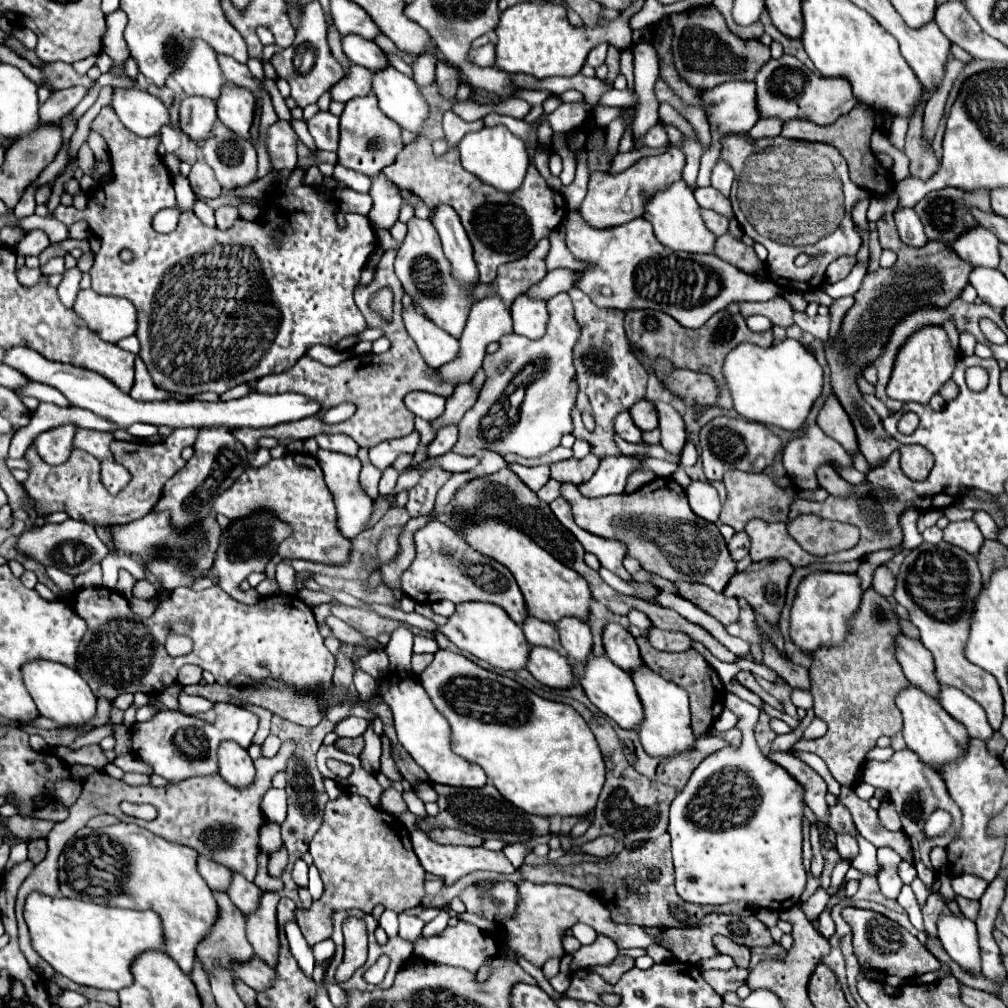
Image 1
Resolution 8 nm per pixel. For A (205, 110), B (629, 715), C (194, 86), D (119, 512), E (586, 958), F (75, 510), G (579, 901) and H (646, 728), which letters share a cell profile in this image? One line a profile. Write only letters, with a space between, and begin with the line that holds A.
A
B
C
D F
E
G
H

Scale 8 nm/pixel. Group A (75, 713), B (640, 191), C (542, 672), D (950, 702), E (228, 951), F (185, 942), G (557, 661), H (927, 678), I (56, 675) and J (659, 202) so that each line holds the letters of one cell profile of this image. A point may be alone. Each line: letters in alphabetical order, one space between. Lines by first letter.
A I
B
C G
D
E
F
H
J

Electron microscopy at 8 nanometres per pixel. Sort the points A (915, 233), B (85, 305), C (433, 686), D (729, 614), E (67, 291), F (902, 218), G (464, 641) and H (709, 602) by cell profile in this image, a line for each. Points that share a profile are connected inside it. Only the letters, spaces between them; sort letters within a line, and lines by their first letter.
A F
B
C
D H
E
G

